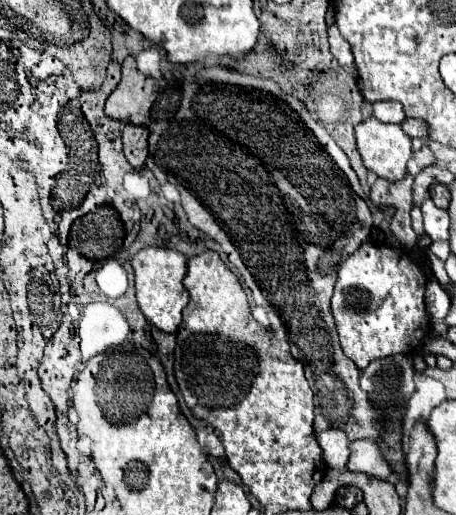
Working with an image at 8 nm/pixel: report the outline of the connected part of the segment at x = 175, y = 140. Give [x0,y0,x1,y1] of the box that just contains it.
[105,57,405,473]

